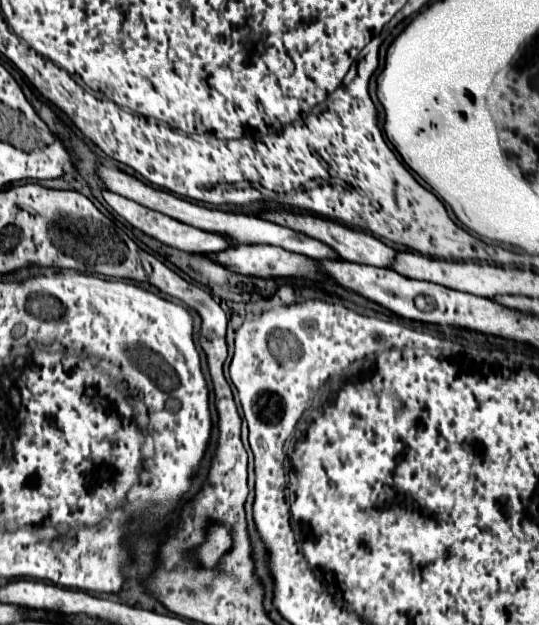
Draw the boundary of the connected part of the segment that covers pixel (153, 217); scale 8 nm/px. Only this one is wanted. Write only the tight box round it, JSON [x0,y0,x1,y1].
[102,190,230,254]

